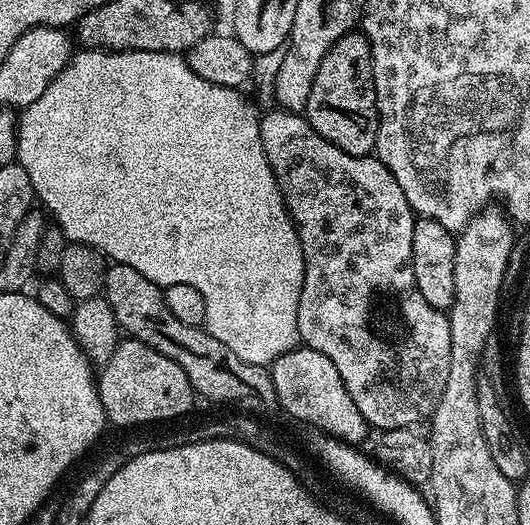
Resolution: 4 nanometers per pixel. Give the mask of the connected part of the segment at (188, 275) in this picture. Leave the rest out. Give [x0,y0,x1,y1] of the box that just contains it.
[16,50,303,365]

